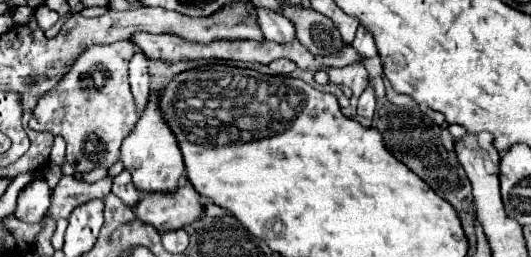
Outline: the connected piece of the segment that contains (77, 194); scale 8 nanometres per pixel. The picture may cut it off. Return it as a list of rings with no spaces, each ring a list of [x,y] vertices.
[[[64,175],[58,187],[54,189],[48,215],[52,215],[52,219],[68,219],[72,209],[76,209],[78,205],[92,199],[104,199],[110,193],[110,187],[112,187],[112,177],[104,177],[102,181],[90,185],[80,179]]]

